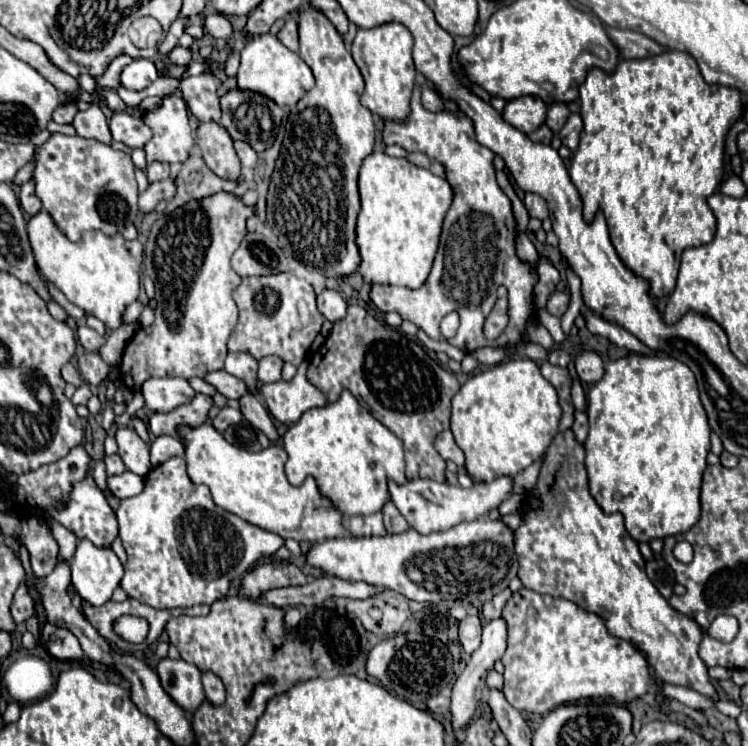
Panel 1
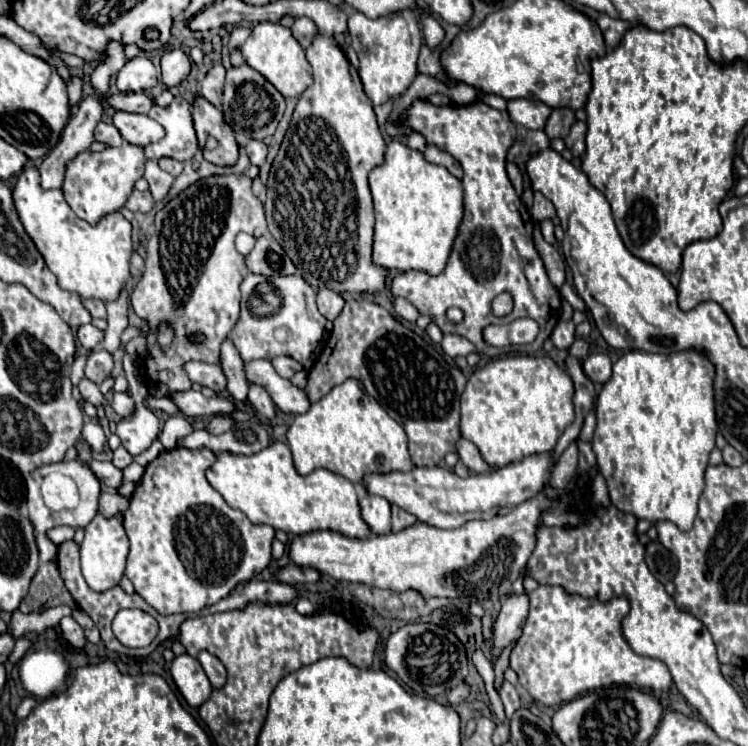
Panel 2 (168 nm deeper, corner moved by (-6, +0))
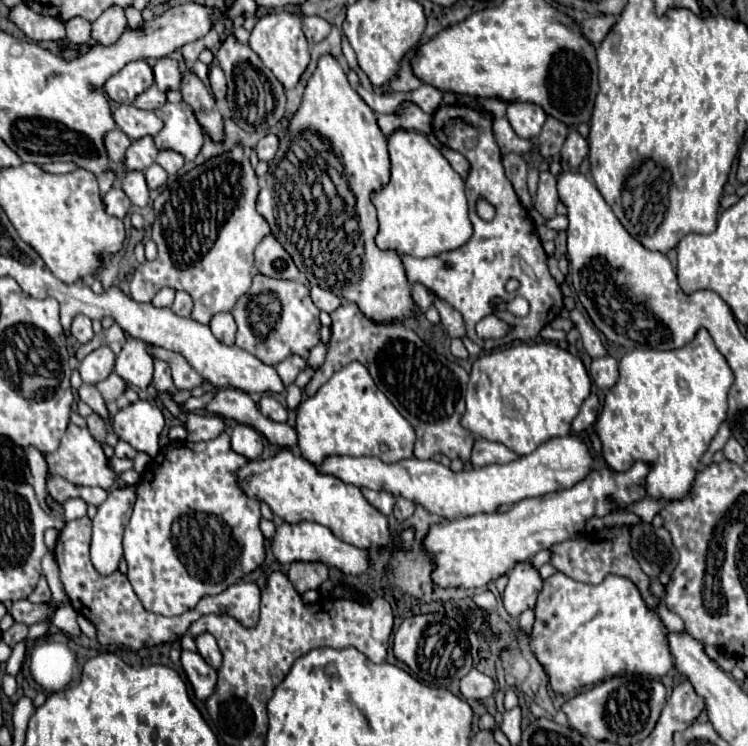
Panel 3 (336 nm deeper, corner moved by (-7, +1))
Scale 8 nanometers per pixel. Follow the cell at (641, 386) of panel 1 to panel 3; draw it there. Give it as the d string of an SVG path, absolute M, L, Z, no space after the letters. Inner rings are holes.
M700 329L698 335L696 335L686 347L682 347L682 349L674 349L674 351L656 351L656 349L638 351L638 349L636 349L636 351L630 351L630 353L626 353L626 355L620 359L618 367L620 367L620 379L616 381L616 385L614 385L612 389L608 389L608 393L606 393L606 397L604 397L602 413L600 413L598 421L596 421L596 433L598 433L600 441L602 441L602 457L604 457L604 461L608 463L608 467L610 467L612 471L616 471L616 473L626 473L626 471L628 471L634 463L638 463L638 461L646 463L646 465L650 467L650 471L648 471L648 475L646 475L646 495L652 497L652 499L668 501L668 503L670 503L670 501L682 501L682 499L690 493L690 489L692 489L692 485L694 485L694 479L696 479L696 473L698 473L702 455L708 451L712 437L716 435L720 423L722 423L724 417L726 417L726 409L728 409L726 395L728 395L730 385L732 385L732 369L730 369L728 363L724 361L724 355L716 349L716 345L714 345L714 341L712 341L712 337L710 337L710 333L708 333L706 329Z

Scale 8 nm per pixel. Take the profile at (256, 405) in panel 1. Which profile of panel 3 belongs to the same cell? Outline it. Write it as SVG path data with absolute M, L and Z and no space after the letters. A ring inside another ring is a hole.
M218 313L210 321L210 329L214 337L224 343L224 345L234 345L234 335L236 335L236 323L232 319L232 313Z

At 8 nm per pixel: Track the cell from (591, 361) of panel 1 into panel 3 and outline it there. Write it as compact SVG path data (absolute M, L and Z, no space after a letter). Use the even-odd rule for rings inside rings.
M610 355L592 359L590 377L600 389L610 389L616 383L616 377L618 377L618 363L616 363L616 359L610 357Z

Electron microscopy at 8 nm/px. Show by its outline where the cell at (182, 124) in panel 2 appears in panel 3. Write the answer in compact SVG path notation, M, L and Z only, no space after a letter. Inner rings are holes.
M180 101L180 103L164 103L160 109L156 109L156 115L164 121L164 129L154 137L156 149L164 151L176 151L186 161L192 161L204 143L204 133L192 113L192 109Z

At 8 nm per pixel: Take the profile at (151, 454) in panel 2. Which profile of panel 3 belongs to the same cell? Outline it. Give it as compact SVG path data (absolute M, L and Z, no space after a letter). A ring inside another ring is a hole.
M113 456L109 459L110 468L118 475L124 471L133 468L133 460L131 459L120 459Z

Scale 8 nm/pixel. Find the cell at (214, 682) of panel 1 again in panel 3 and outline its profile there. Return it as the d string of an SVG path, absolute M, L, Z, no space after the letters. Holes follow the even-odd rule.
M204 633L204 635L200 635L198 639L196 639L196 647L198 647L198 653L204 657L204 661L212 667L212 669L220 669L220 665L222 665L222 653L220 653L220 649L218 649L218 645L216 645L216 639L212 637L212 635L208 635L208 633Z

